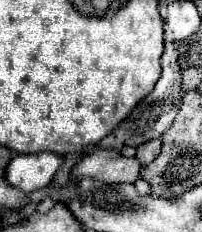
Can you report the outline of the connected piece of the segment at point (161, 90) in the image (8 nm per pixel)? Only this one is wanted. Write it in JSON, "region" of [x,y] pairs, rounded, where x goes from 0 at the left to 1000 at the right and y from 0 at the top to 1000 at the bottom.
{"region":[[[827,168],[817,177],[817,228],[797,246],[807,315],[797,315],[777,366],[767,366],[767,384],[649,478],[649,496],[589,539],[589,556],[569,556],[520,599],[500,599],[480,634],[500,634],[500,642],[599,642],[609,625],[698,625],[718,608],[797,591],[797,573],[856,530],[856,513],[866,513],[866,496],[896,461],[896,289],[876,272],[876,246],[886,246],[886,228],[856,194],[856,168]]]}

